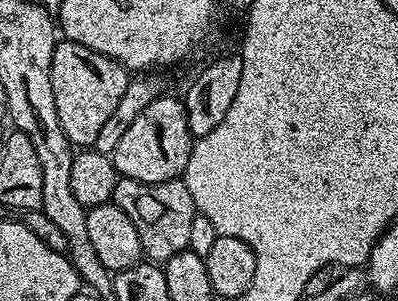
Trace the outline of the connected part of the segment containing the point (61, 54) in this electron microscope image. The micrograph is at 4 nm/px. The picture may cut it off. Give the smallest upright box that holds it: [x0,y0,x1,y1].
[51,39,129,146]

